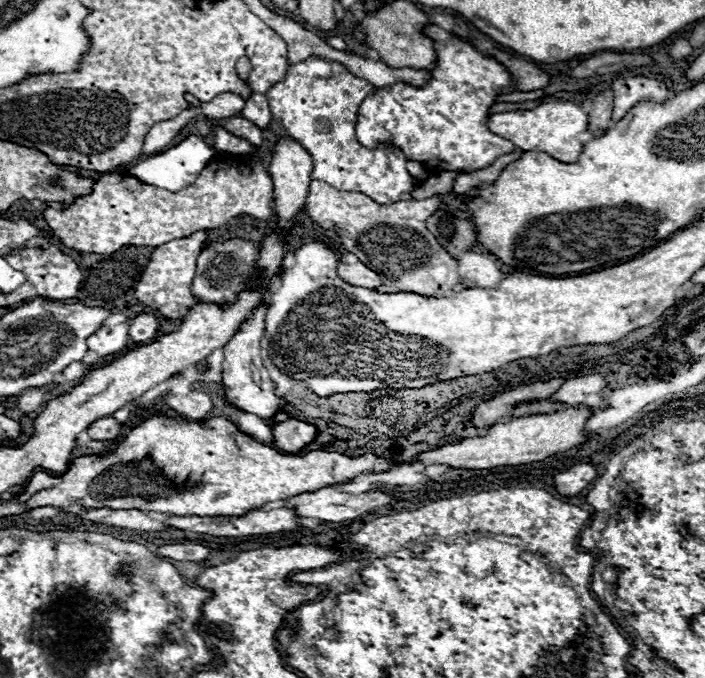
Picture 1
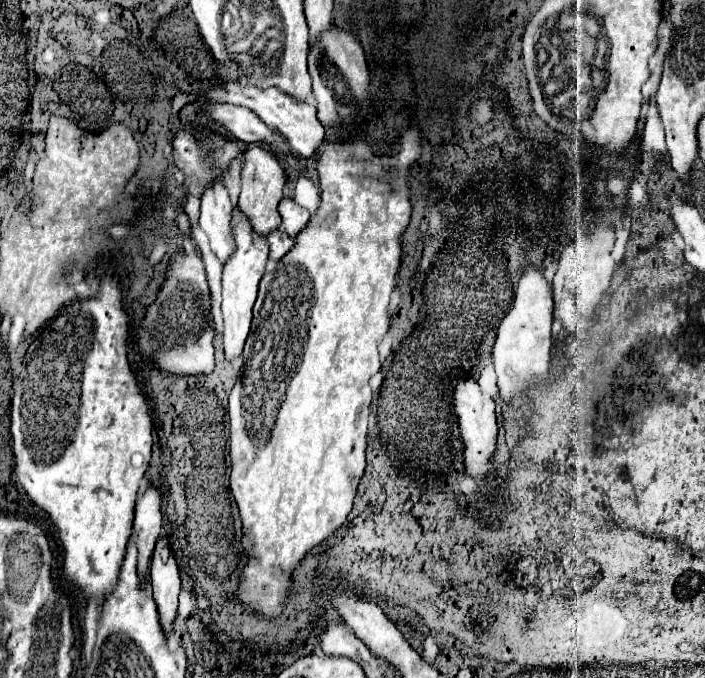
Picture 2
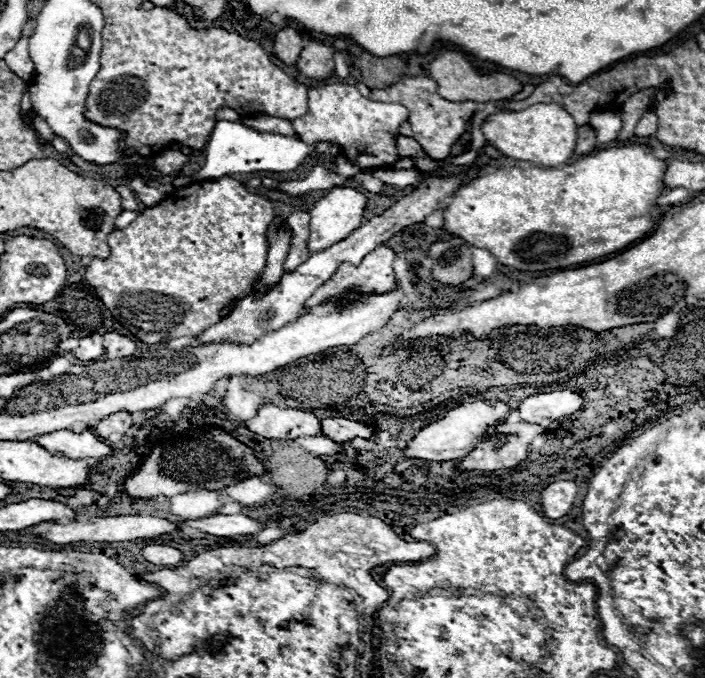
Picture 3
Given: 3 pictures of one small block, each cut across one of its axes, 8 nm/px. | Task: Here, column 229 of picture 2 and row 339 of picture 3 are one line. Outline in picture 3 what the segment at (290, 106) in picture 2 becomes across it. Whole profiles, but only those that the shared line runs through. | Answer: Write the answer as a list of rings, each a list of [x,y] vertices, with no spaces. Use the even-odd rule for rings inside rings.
[[[92,334],[78,340],[78,348],[72,350],[72,354],[80,362],[96,362],[96,358],[102,358],[104,346],[102,346],[102,334]]]

